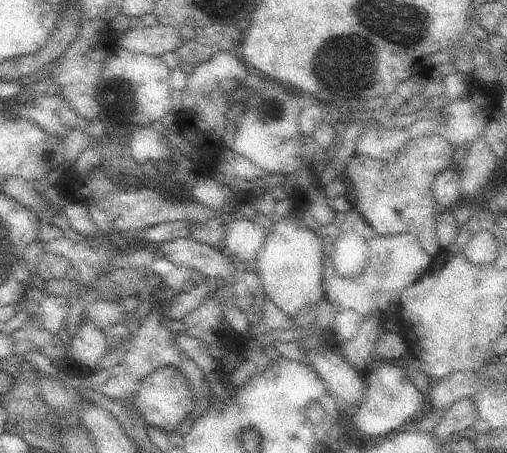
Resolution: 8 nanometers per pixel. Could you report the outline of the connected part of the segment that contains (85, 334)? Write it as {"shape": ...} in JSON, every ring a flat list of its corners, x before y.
{"shape":[[84,315,83,323,73,337,69,355,78,366,95,371,98,363,109,353,105,330,101,330]]}

